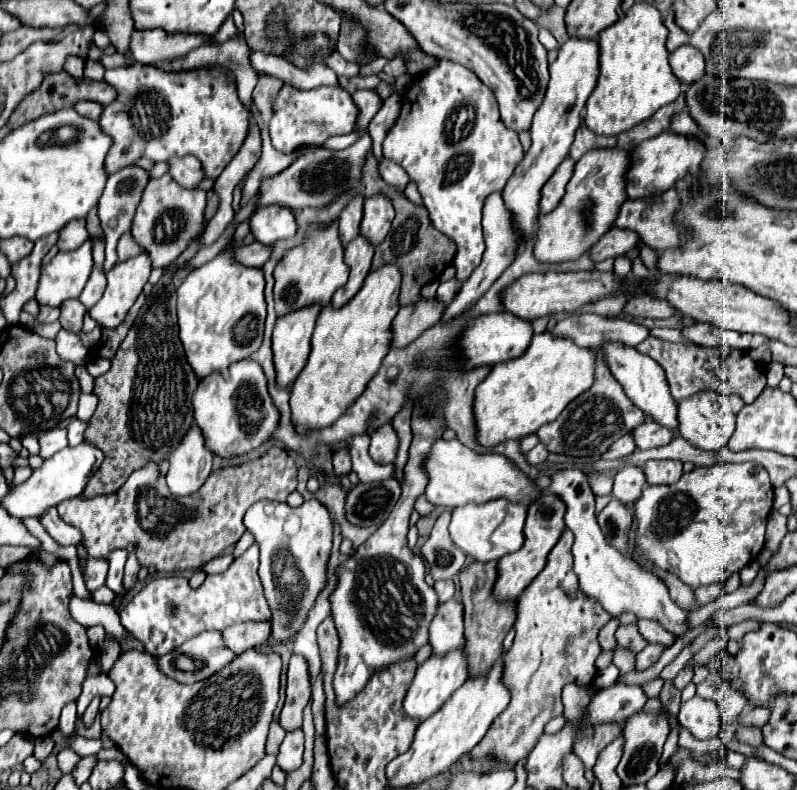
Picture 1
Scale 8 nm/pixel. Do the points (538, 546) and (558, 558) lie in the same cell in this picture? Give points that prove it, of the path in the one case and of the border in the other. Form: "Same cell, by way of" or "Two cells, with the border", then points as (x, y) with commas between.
Two cells, with the border (515, 599), (521, 596), (521, 593), (545, 568), (551, 549), (559, 542), (562, 532), (566, 528)

